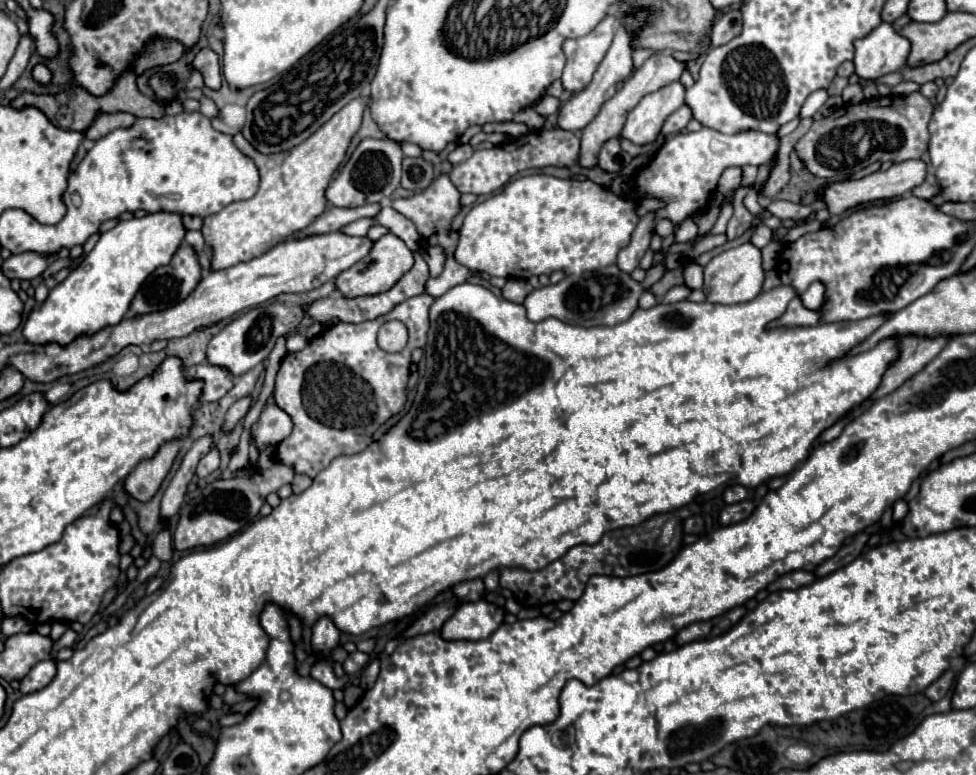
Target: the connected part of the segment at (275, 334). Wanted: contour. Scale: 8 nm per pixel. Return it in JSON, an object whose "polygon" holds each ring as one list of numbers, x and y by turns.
{"polygon":[[264,303,254,309,244,311,236,319,232,319,218,335,214,335,208,343,208,361,212,365,220,365,230,369,234,375,242,375,256,367,258,363,266,361,270,351,276,345,278,337,286,337,290,331,294,331,300,321,304,319,304,309,302,307,290,307,284,303]]}

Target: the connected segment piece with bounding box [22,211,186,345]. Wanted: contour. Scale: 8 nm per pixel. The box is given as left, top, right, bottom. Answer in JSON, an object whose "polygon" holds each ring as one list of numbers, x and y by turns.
{"polygon":[[150,213,146,217,134,217,120,221,114,229,100,235,96,247,82,259,82,263,54,289,44,305,38,305,24,325,24,337,28,343,44,345,50,341,70,343,78,335,92,335,108,325,118,325,132,297,144,279,158,267,168,265,176,249,182,245,186,227,178,213]]}

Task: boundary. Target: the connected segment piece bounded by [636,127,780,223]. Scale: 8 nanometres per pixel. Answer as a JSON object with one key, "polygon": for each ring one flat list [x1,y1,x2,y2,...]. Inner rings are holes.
{"polygon":[[700,129,696,133,678,133,662,145,662,149,656,153,656,157,650,161,650,165,642,171,638,171,636,189,640,193,646,193,646,197,658,197,666,201,666,207,656,211,656,219,668,217,672,223,682,223,686,217,694,215,696,211,702,211,716,189,718,177,726,167,732,165,764,165,772,161,776,149,778,149,776,135,766,133,738,133,738,135,724,135,716,129]]}

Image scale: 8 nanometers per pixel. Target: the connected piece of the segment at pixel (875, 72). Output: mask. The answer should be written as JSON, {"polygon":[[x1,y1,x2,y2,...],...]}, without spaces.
{"polygon":[[880,23,868,37,854,43,856,75,862,79,878,79,906,65,910,41,898,35,894,25]]}

